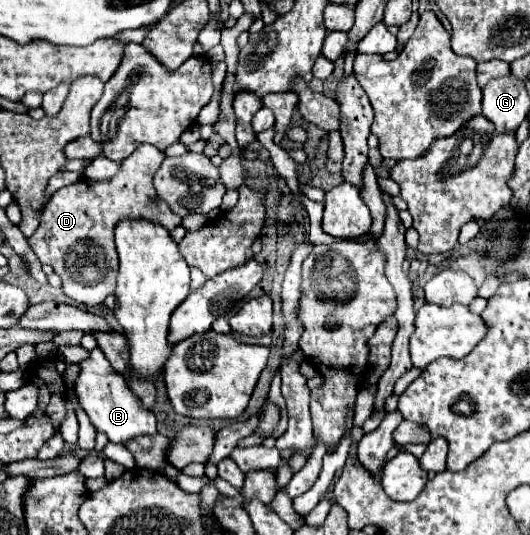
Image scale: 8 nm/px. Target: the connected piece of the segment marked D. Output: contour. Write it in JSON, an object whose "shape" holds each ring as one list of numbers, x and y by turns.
{"shape":[[139,147,129,159,123,159,123,169,113,179,89,181,59,189,45,205,41,227,29,239,31,249,41,263,51,265,63,279,63,293,83,305,99,305,115,291,117,251,113,243,115,227,123,219,147,219,173,231,181,225,181,217,173,215,165,203,157,199,153,175,163,163,165,153,157,147]]}

